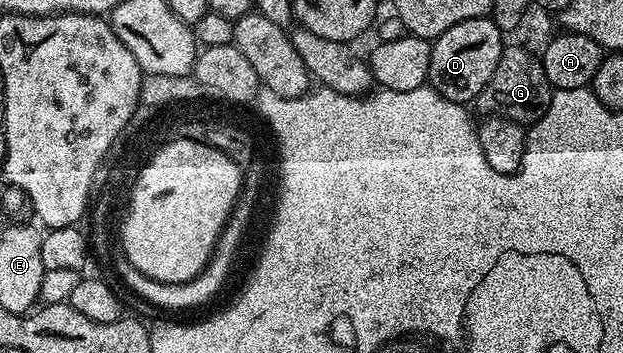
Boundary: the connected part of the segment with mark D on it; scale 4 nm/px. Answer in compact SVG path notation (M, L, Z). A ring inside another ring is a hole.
M489 17L451 25L447 33L432 40L428 86L434 87L445 99L462 105L472 104L487 85L487 81L491 81L491 73L495 73L495 65L499 65L499 57L503 50L501 38L503 32Z

